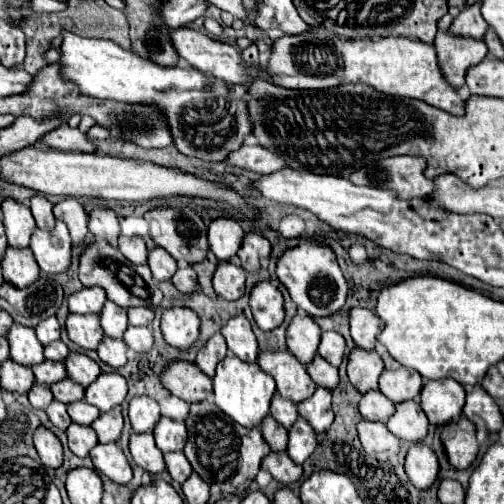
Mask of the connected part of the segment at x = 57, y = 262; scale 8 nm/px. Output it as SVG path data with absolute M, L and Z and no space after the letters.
M61 220L55 222L53 230L35 228L29 248L45 274L65 272L71 264L71 236Z

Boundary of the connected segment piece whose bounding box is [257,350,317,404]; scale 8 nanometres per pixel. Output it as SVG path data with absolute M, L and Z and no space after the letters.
M261 350L257 356L257 364L275 378L279 396L289 398L295 404L313 396L317 388L317 384L307 376L305 366L289 352Z

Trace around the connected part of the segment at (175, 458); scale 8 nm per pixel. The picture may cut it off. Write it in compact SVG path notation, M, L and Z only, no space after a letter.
M167 452L167 454L163 454L163 458L165 458L165 466L167 466L171 478L177 480L179 484L183 480L187 480L187 476L193 472L191 466L187 464L187 458L183 452Z

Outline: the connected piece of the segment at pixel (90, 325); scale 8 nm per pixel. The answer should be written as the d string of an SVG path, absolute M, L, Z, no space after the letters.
M69 314L67 316L67 336L71 342L75 342L77 346L85 350L97 350L103 338L99 316L97 314L85 314L85 316Z

